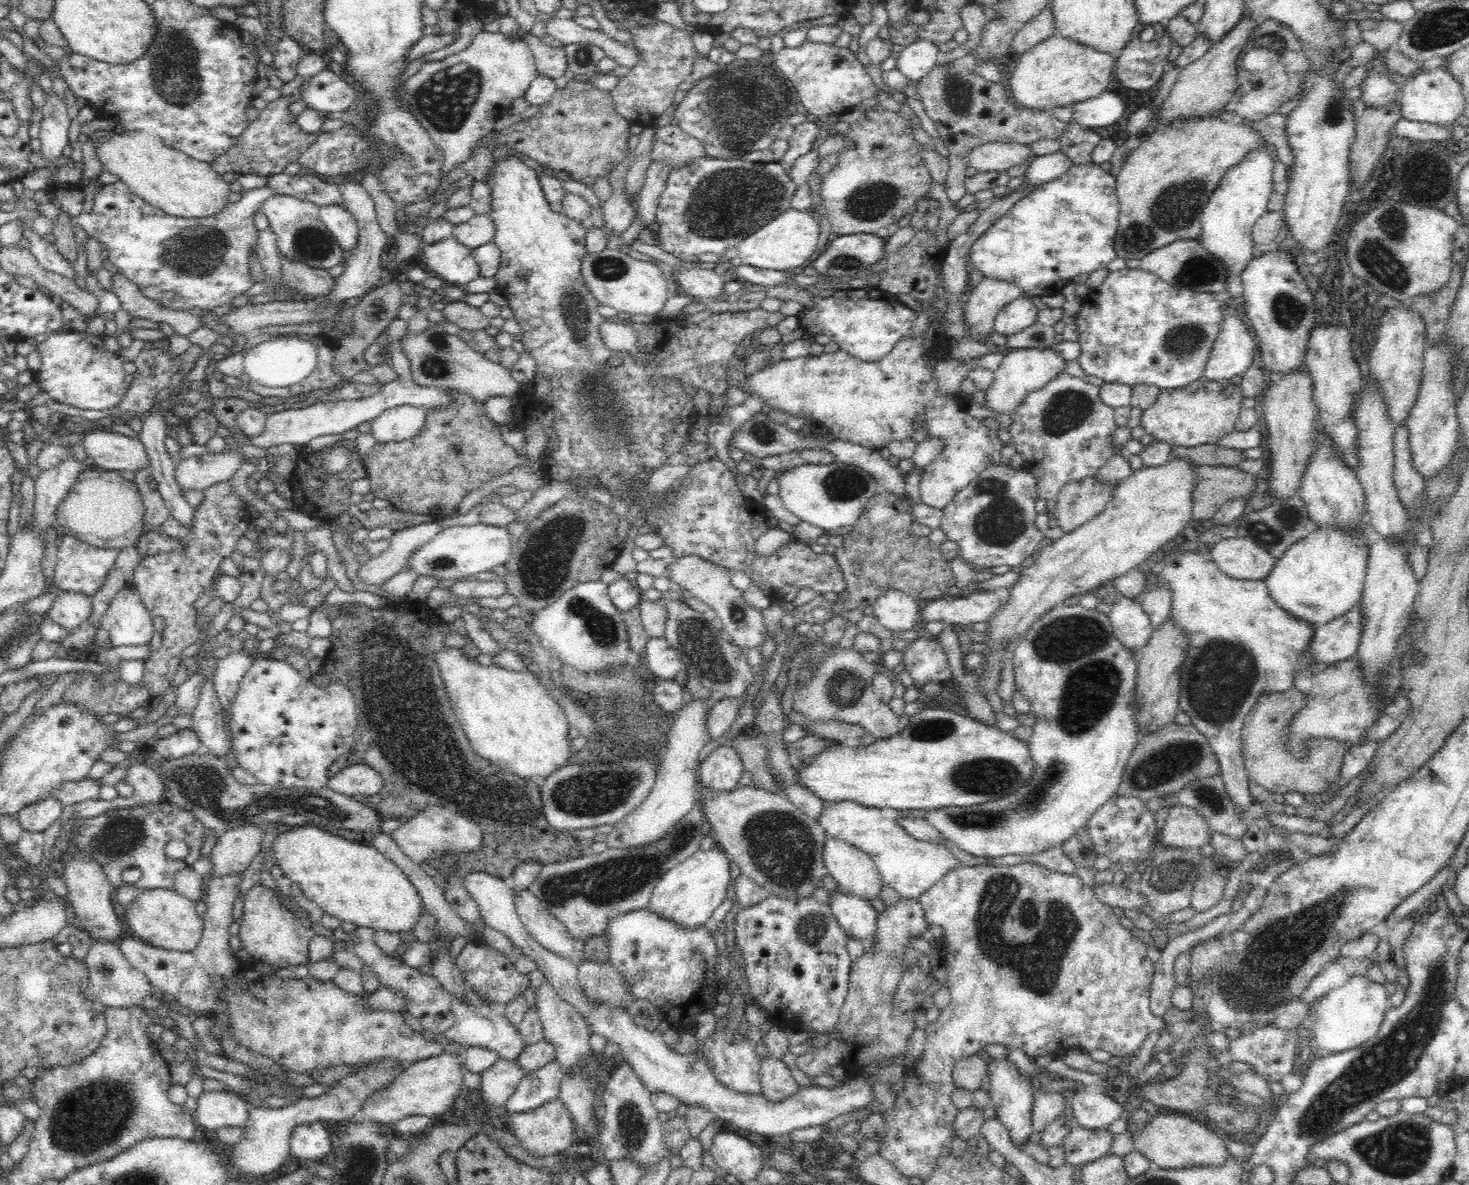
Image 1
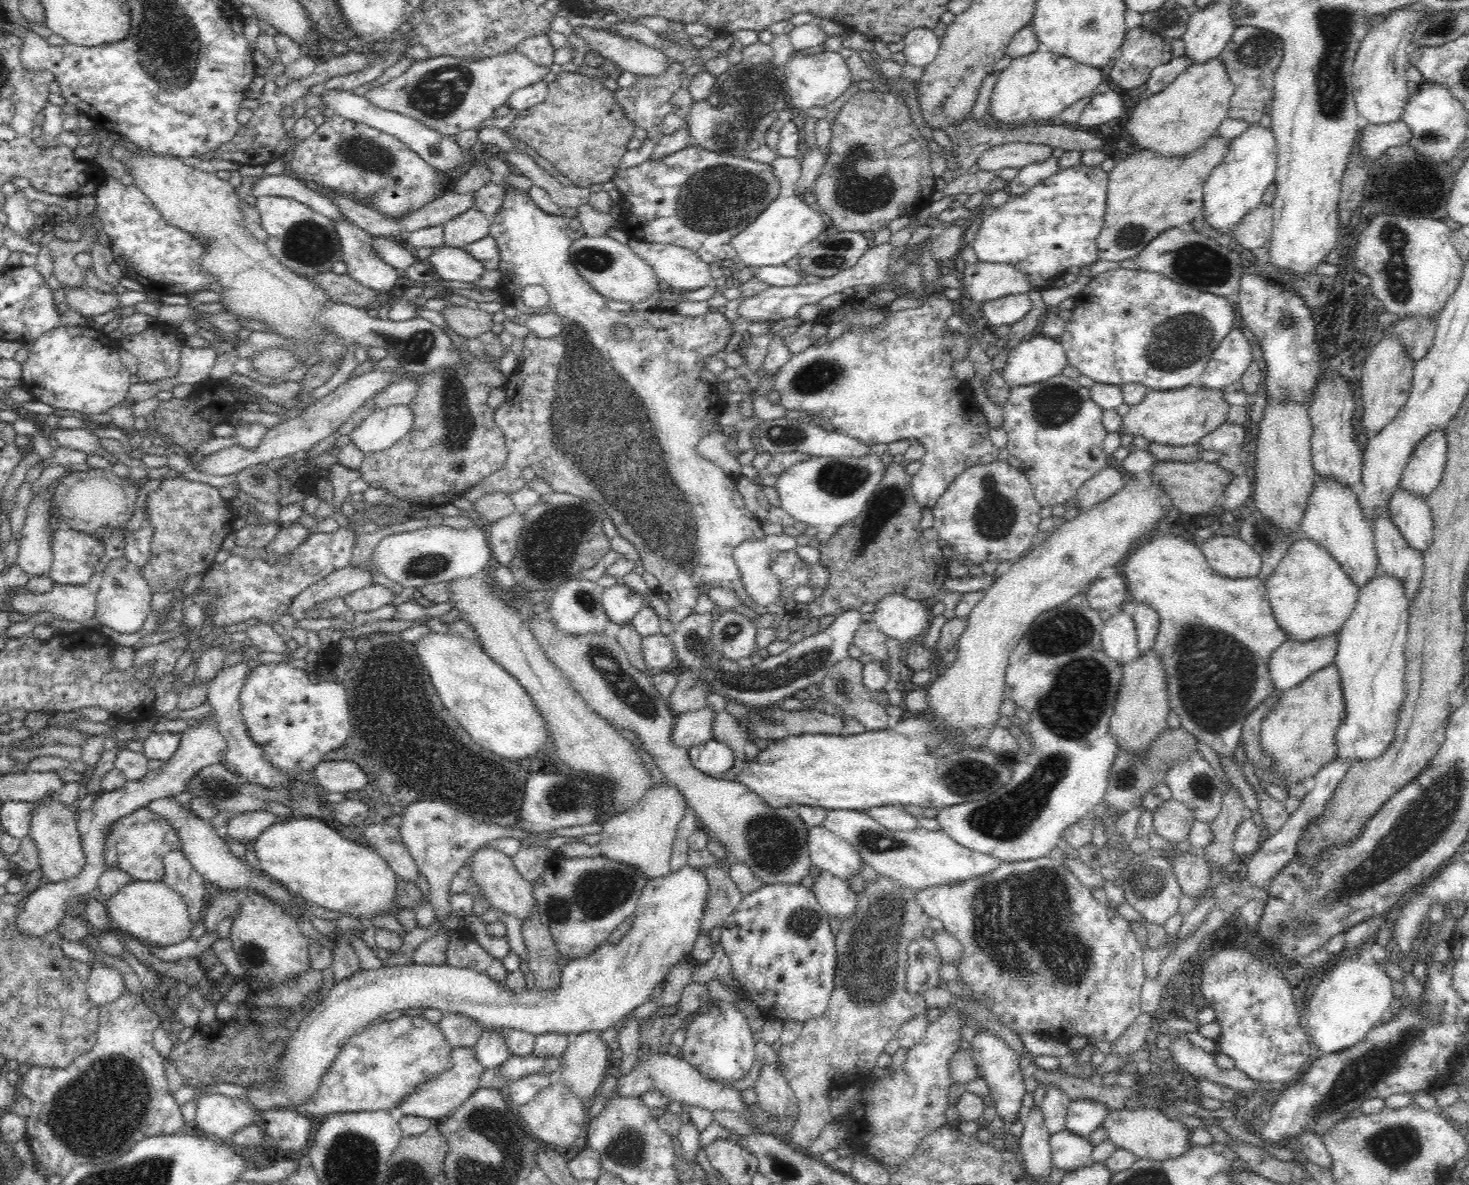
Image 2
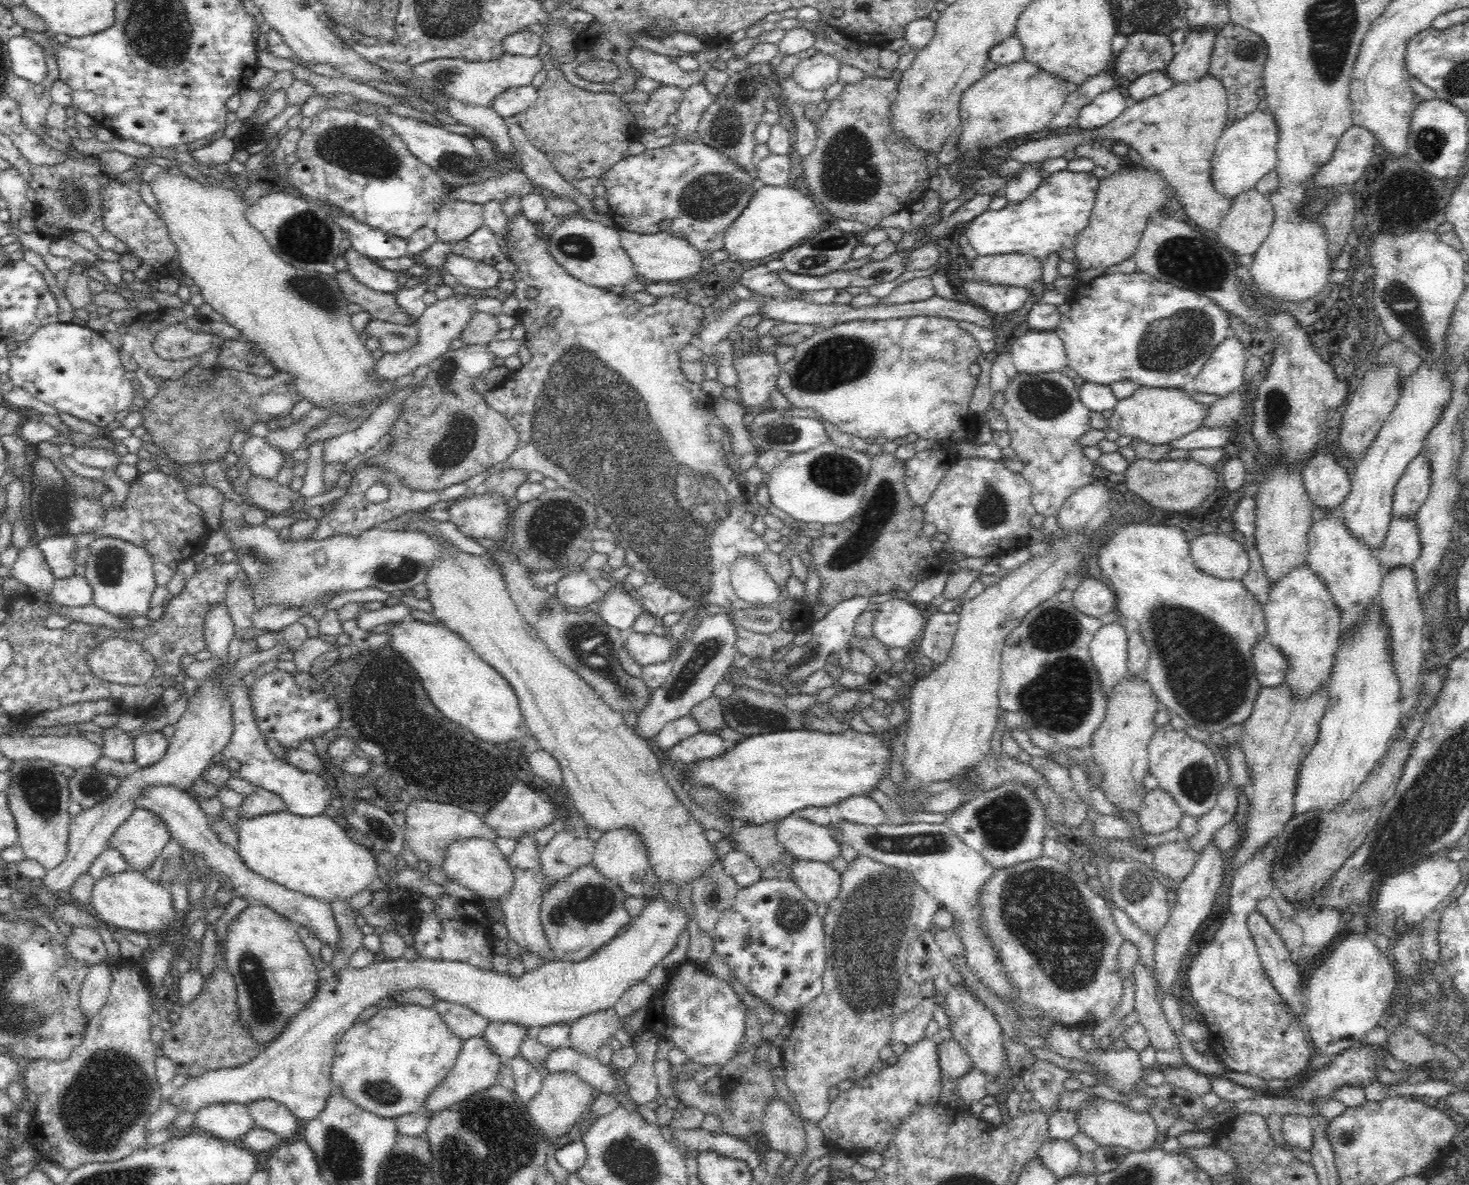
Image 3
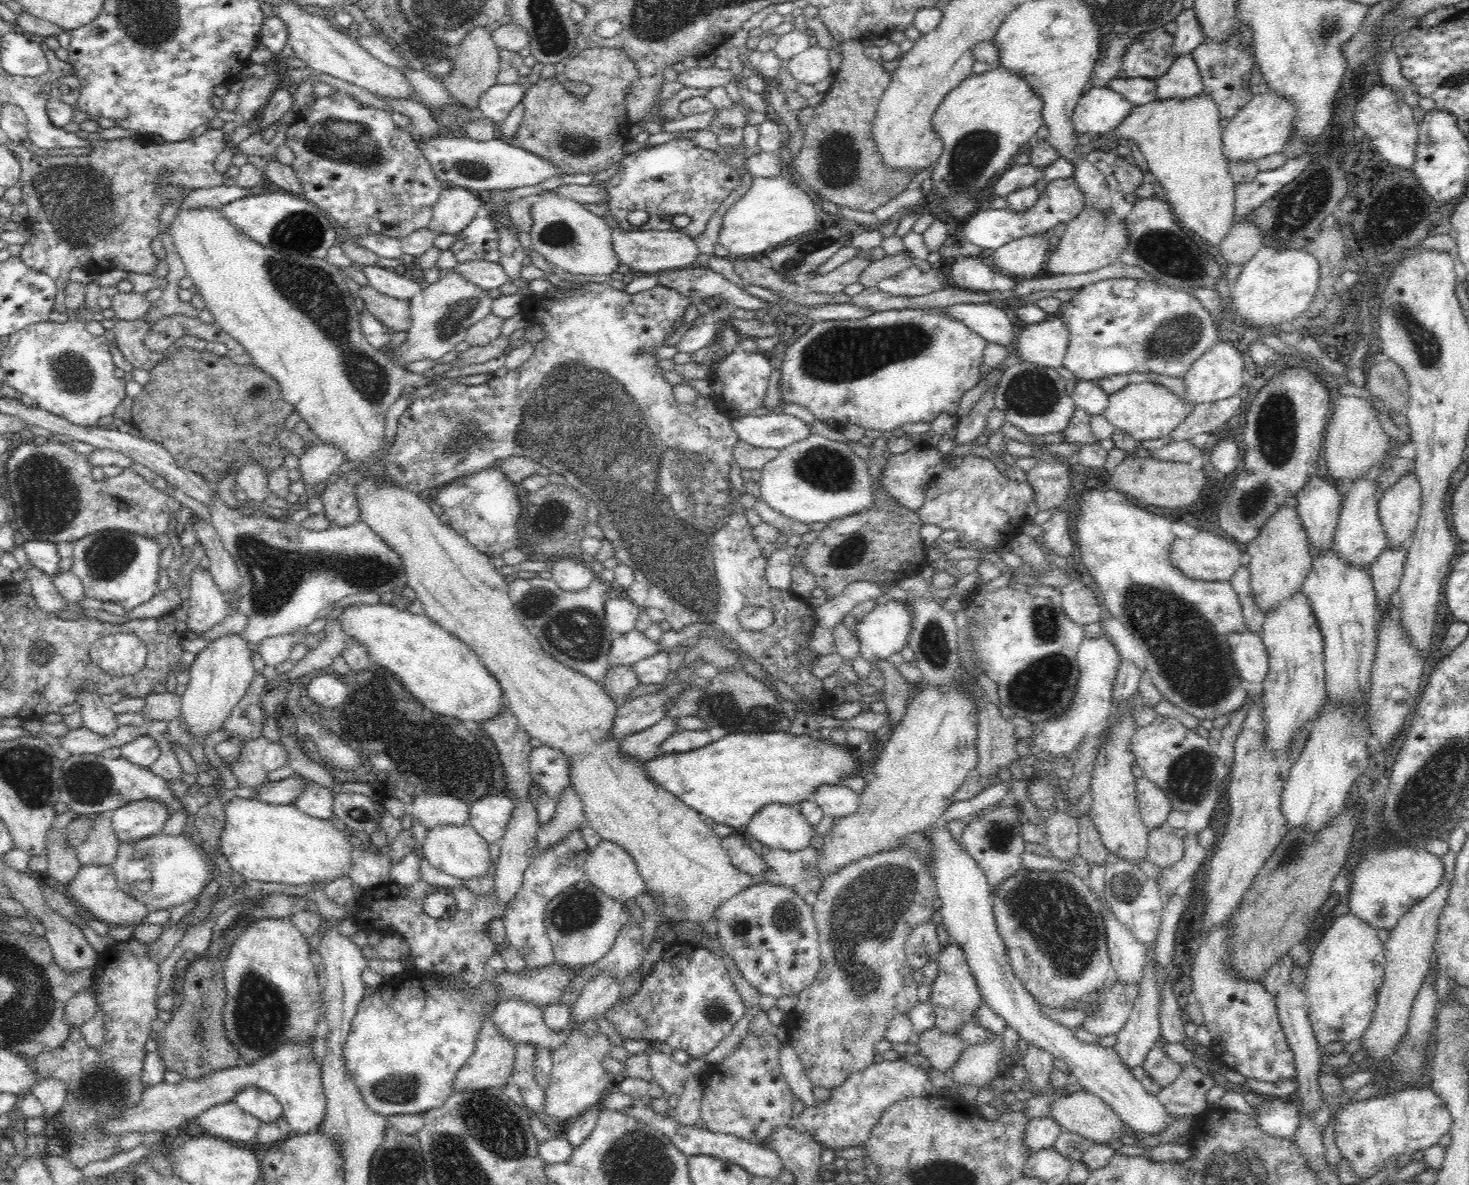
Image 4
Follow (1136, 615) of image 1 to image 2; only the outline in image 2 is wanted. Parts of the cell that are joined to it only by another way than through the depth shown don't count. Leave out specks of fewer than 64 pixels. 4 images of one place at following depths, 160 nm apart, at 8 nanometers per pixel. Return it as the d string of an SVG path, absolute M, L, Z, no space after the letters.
M1123 610L1112 611L1102 630L1102 647L1110 659L1124 666L1141 656L1134 616Z

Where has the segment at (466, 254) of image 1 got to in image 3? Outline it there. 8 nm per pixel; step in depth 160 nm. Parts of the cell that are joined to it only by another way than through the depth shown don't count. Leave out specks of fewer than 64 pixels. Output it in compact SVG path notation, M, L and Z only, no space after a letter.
M450 252L443 268L448 274L452 274L458 280L462 290L468 286L484 290L484 288L503 285L500 273L496 271L495 267L453 252Z

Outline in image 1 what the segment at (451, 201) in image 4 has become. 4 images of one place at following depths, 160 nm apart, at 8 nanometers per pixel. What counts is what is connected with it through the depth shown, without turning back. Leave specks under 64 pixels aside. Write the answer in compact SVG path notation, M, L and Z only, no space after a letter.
M474 215L468 222L455 225L453 235L470 250L490 244L495 240L495 224L487 215Z

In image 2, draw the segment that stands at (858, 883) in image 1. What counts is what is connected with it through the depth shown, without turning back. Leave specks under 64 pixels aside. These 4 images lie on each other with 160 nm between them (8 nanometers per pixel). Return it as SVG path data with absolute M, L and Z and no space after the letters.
M823 824L811 826L808 848L814 867L822 872L828 872L846 883L854 876L862 876L864 862L860 853Z

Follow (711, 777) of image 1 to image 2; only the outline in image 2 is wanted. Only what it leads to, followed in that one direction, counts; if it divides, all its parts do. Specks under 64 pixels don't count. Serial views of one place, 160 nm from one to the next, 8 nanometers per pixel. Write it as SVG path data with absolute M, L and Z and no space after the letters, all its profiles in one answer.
M710 740L689 749L691 763L705 775L715 779L732 779L731 772L737 762L735 753L727 744Z

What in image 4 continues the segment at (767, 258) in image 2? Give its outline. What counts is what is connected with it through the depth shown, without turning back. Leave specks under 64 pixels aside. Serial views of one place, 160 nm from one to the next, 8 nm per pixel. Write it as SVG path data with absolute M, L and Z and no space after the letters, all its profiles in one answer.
M786 176L780 178L755 178L754 184L724 216L720 231L719 243L728 251L728 258L732 261L740 256L764 256L779 247L794 242L799 237L814 232L820 227L816 209L812 199L802 190L800 183L793 183Z

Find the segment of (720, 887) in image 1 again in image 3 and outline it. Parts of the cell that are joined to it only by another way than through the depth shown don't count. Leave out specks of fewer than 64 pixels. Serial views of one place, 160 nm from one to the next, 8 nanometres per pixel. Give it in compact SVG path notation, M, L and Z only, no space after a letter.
M658 894L658 896L652 896L650 900L646 900L646 904L644 904L644 910L642 910L642 912L640 912L636 918L632 918L631 922L618 933L618 936L616 936L614 940L610 940L608 944L605 944L602 946L602 948L599 948L586 960L576 961L575 963L556 960L550 964L540 965L538 968L536 968L536 970L525 972L520 978L511 977L507 972L495 973L493 970L485 971L484 969L472 966L470 963L461 963L456 961L448 962L448 960L444 960L444 962L442 962L442 960L430 960L428 958L418 958L413 961L408 961L404 958L385 960L372 963L371 965L361 969L348 966L345 969L340 969L339 971L334 972L330 978L325 980L323 985L320 984L316 996L314 996L314 998L308 1003L308 1006L306 1006L306 1008L302 1008L302 1010L300 1010L300 1012L298 1012L298 1014L296 1014L296 1016L290 1020L288 1026L286 1026L286 1028L284 1028L284 1030L282 1030L282 1032L271 1043L268 1044L268 1046L264 1049L264 1052L258 1054L258 1056L256 1056L256 1058L254 1058L250 1064L244 1064L244 1066L240 1066L240 1068L230 1068L230 1070L216 1070L216 1072L206 1072L206 1074L204 1074L204 1076L200 1076L200 1078L189 1078L188 1082L186 1082L186 1086L182 1086L182 1088L176 1090L170 1097L170 1101L172 1101L174 1105L180 1105L182 1112L190 1111L192 1113L196 1113L198 1110L200 1110L200 1108L205 1108L206 1106L209 1106L209 1104L213 1103L232 1102L248 1106L250 1104L260 1102L260 1100L272 1100L273 1102L284 1106L289 1112L292 1112L292 1115L294 1115L294 1117L296 1117L300 1123L306 1123L307 1121L317 1118L320 1115L320 1112L323 1112L323 1109L328 1103L329 1096L332 1094L331 1069L335 1057L335 1048L339 1043L339 1040L344 1036L344 1034L346 1034L346 1032L352 1030L356 1023L360 1022L357 1020L361 1012L364 1012L364 1010L370 1008L370 1006L374 1006L377 1002L380 1002L380 1000L395 1000L396 995L398 994L405 993L408 990L420 989L424 992L428 991L434 996L434 998L436 998L437 1001L444 1001L469 1008L476 1014L484 1017L488 1023L508 1022L526 1027L528 1029L538 1030L553 1024L571 1025L579 1018L585 1017L586 1015L591 1015L598 1011L607 1011L613 1009L615 1004L621 999L621 996L626 995L636 983L645 983L646 978L648 978L652 970L654 970L656 966L661 965L662 960L664 960L664 958L666 958L666 956L668 956L668 954L670 954L674 948L676 948L679 938L688 928L689 920L690 919L686 913L686 909L680 905L679 900L677 900L676 903L671 903L666 901L666 899L664 899L661 894Z

